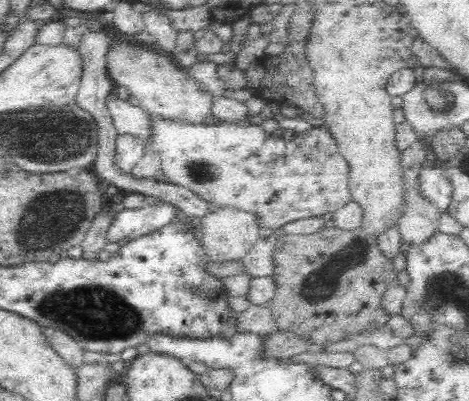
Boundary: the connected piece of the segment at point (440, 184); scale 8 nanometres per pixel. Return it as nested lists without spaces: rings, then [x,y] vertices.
[[[425,160],[420,170],[419,186],[422,195],[431,201],[441,214],[447,212],[452,197],[452,186],[444,177],[442,168],[437,164],[432,168],[428,166],[428,160]]]

